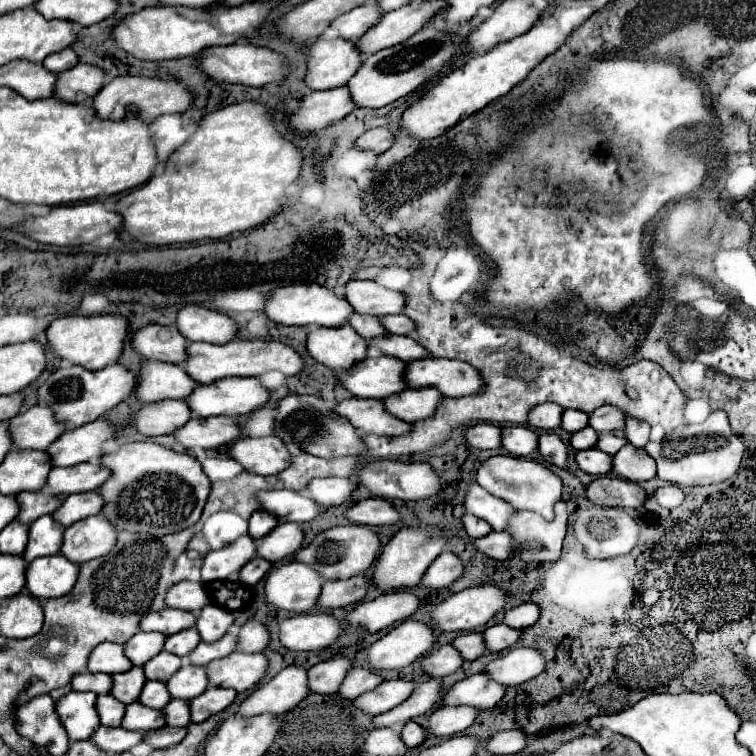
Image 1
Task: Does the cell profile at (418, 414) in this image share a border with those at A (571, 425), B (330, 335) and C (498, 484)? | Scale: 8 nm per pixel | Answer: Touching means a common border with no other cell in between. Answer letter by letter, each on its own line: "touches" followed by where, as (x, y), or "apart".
A: apart
B: apart
C: apart

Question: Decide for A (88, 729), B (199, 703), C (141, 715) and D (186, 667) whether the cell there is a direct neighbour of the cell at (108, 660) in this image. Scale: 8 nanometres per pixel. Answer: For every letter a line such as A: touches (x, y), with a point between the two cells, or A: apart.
A: apart
B: apart
C: apart
D: apart

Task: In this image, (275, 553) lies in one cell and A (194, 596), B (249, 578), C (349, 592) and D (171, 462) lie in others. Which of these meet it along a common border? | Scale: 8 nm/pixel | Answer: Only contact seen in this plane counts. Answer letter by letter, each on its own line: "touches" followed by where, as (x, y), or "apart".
A: apart
B: touches (265, 558)
C: apart
D: apart

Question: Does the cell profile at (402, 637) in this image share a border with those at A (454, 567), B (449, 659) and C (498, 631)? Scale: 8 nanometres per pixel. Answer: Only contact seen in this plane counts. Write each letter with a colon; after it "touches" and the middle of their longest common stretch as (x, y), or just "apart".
A: apart
B: touches (426, 654)
C: apart

